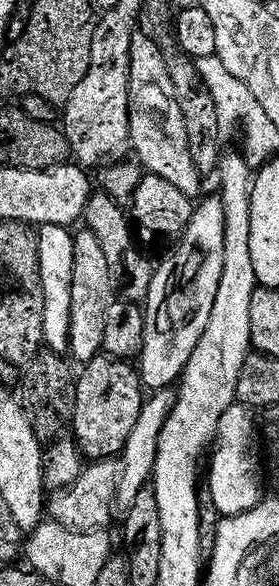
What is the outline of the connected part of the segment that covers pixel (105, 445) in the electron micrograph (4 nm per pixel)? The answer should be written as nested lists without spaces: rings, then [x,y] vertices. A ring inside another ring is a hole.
[[[100,354],[86,361],[75,376],[75,401],[69,417],[69,432],[88,461],[120,455],[129,438],[129,430],[137,423],[145,399],[139,373],[134,363]]]

